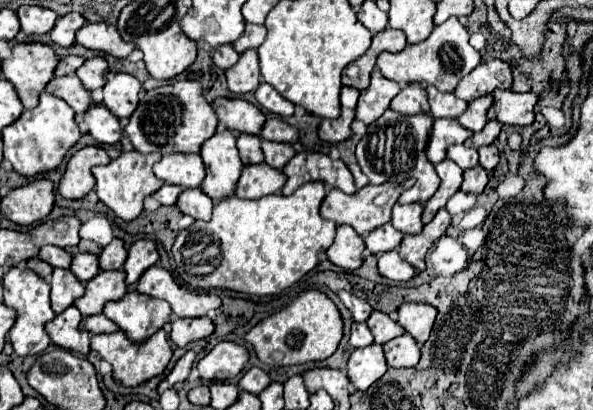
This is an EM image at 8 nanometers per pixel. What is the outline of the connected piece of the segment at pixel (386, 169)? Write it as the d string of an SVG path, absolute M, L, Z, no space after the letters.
M388 108L374 124L368 126L368 134L356 146L356 160L362 172L368 176L370 184L404 182L406 178L416 178L416 184L402 192L400 204L428 202L438 190L440 178L434 170L434 164L426 160L426 144L428 144L432 122L434 118L430 114L402 116L400 112Z

